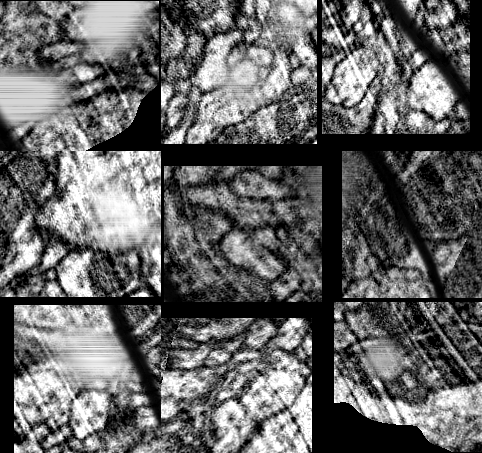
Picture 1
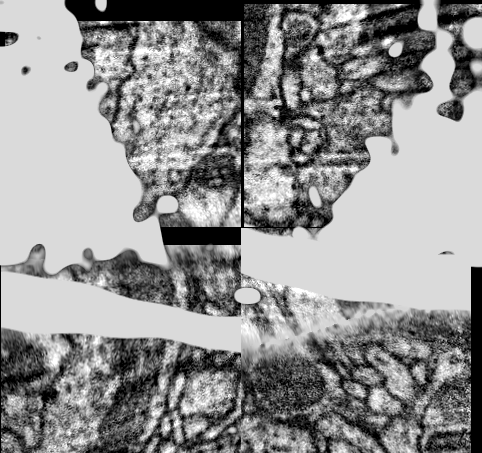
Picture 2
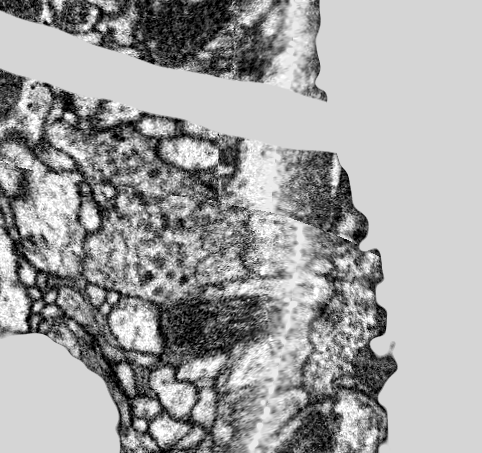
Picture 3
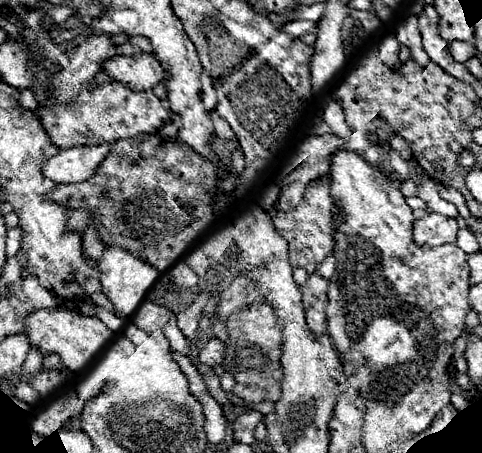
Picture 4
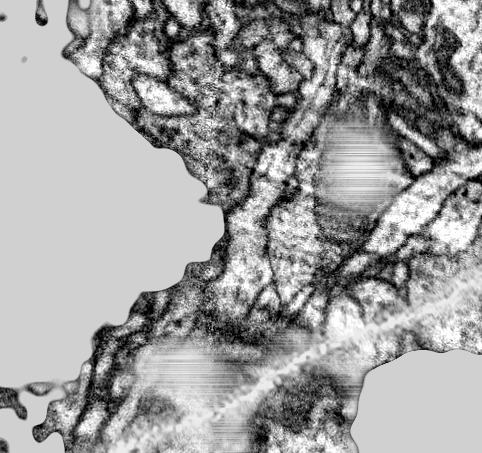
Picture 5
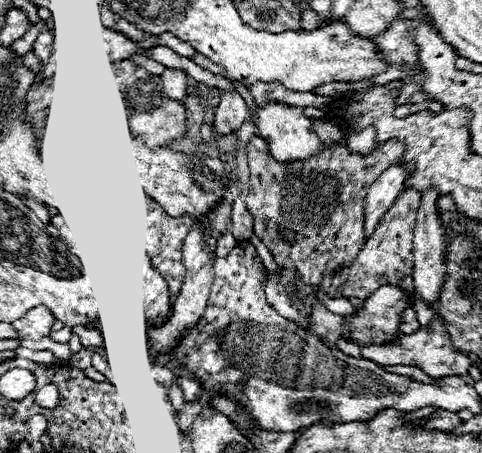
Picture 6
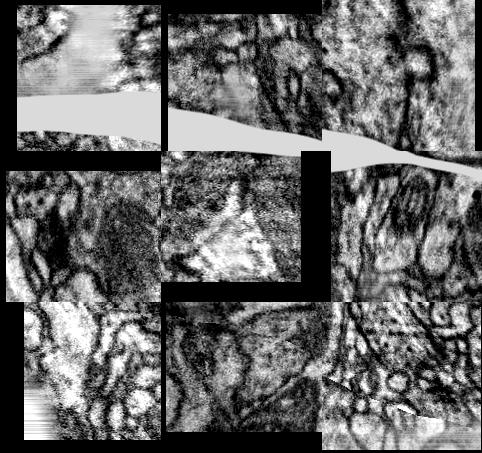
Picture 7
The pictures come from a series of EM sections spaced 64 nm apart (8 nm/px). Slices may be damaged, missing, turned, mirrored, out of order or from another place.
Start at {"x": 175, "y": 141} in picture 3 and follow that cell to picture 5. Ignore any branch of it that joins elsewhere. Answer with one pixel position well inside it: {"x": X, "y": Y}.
{"x": 156, "y": 98}

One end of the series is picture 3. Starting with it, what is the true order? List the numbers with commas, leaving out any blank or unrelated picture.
3, 2, 1, 7, 6, 4, 5

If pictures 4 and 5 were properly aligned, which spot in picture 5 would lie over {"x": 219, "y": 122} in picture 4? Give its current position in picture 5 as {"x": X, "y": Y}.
{"x": 299, "y": 165}

